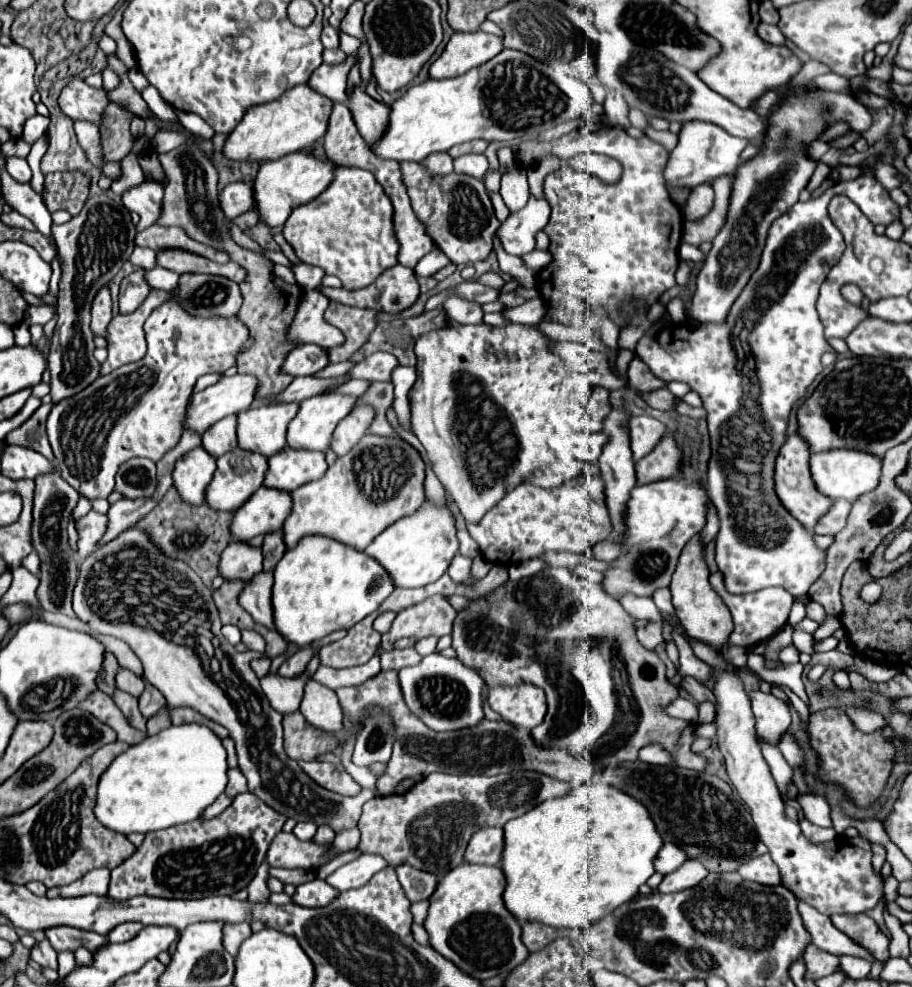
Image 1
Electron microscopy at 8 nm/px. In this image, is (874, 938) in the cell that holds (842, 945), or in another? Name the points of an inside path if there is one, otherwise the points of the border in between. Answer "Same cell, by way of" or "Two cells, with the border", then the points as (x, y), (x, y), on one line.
Two cells, with the border (831, 916), (834, 927), (845, 933), (854, 943), (863, 947), (863, 950), (869, 951), (871, 958), (875, 960)

